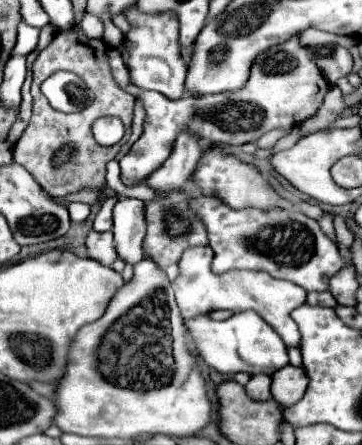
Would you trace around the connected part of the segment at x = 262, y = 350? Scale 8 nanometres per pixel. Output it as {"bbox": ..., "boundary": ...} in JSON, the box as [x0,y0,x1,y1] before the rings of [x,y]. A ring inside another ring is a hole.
{"bbox":[184,312,288,374],"boundary":[[[240,312],[234,314],[228,320],[212,320],[206,314],[200,314],[198,318],[184,320],[184,326],[188,334],[192,336],[194,350],[198,356],[204,360],[206,366],[218,370],[220,374],[236,374],[236,372],[246,372],[246,374],[274,374],[282,366],[288,364],[288,350],[282,338],[254,312]]]}

